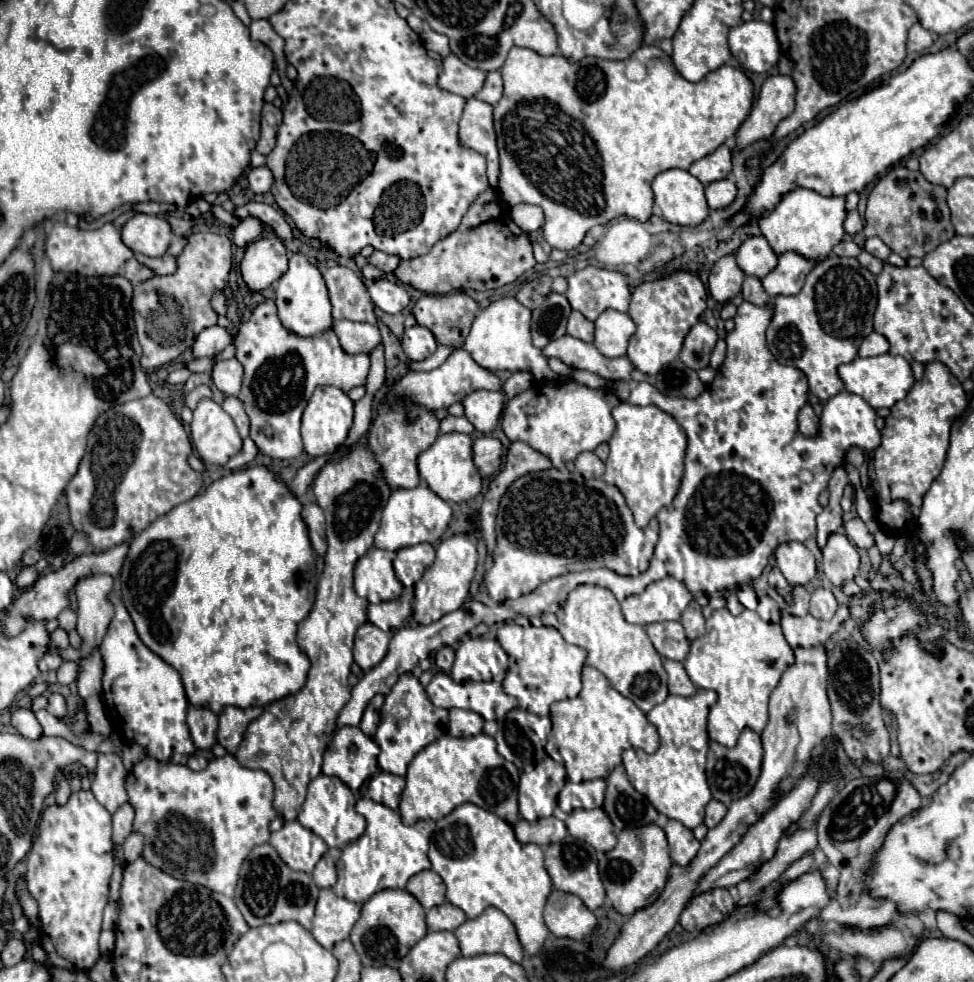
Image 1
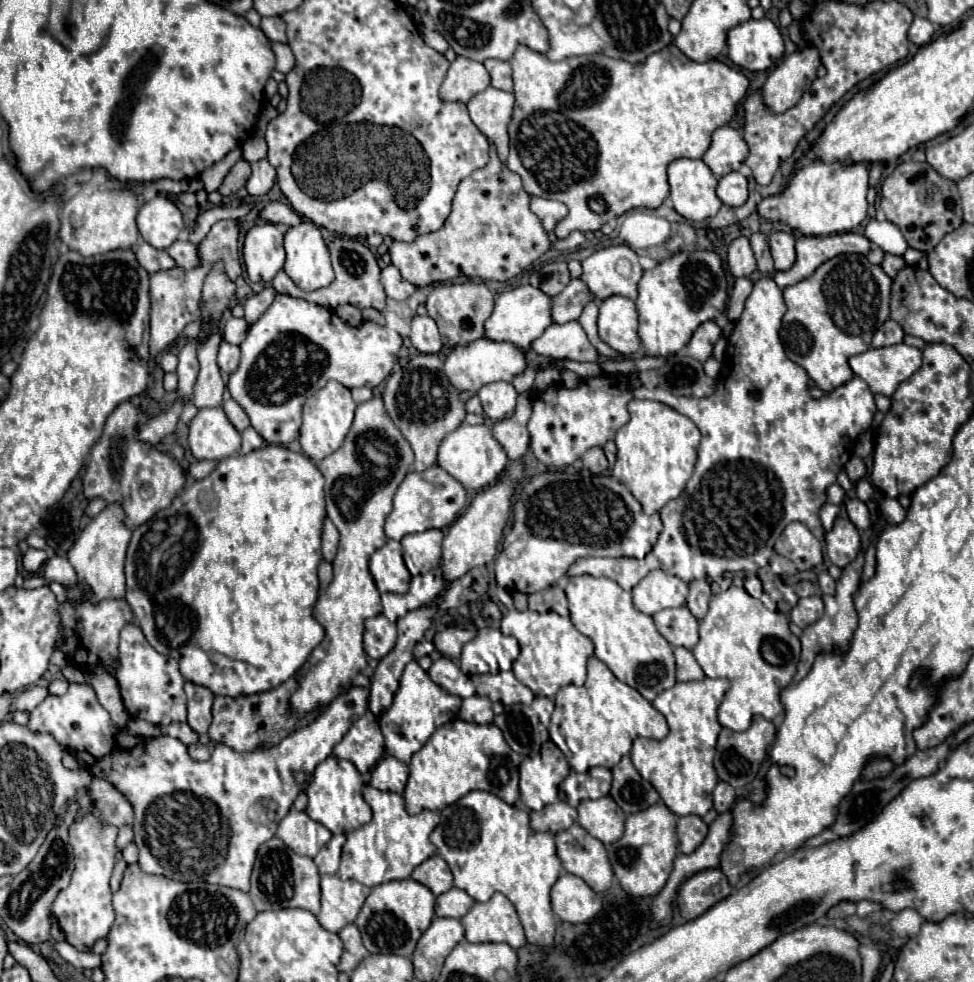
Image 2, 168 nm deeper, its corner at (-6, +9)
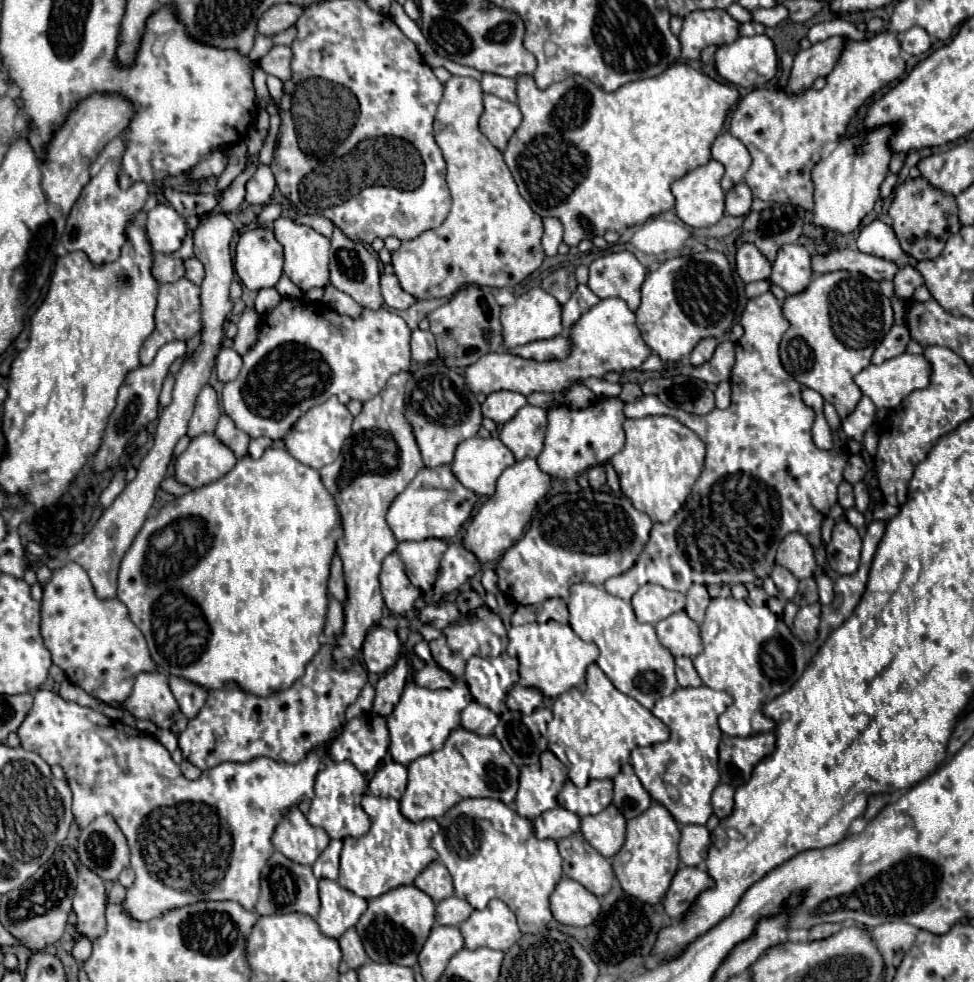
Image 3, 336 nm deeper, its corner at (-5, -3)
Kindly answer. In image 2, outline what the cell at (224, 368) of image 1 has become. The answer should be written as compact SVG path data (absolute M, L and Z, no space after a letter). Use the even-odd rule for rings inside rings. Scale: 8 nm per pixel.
M222 342L220 344L220 352L218 352L218 366L222 372L236 372L240 364L240 348L238 346L232 346L228 342Z

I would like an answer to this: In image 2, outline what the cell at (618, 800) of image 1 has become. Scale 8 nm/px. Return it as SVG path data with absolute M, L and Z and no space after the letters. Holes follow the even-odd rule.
M624 756L614 768L612 768L614 780L612 780L612 790L610 796L614 798L614 802L626 812L640 812L646 810L654 804L660 802L658 792L654 790L654 786L650 782L646 782L638 770L634 768L630 756Z

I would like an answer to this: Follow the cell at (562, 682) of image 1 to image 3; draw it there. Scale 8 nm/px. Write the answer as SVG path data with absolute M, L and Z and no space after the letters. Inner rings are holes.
M549 620L549 622L545 622L545 624L535 624L535 622L533 622L533 624L523 624L523 626L513 626L513 628L509 630L509 646L507 646L506 652L507 654L517 654L517 656L512 656L512 657L515 658L517 657L517 660L519 660L519 676L521 676L521 680L519 680L519 684L521 684L521 686L531 686L531 688L539 688L539 690L543 692L543 696L545 696L545 698L547 698L549 702L551 702L551 700L555 700L555 698L557 698L559 694L563 694L565 690L569 690L571 686L583 686L583 680L585 680L585 668L587 668L587 666L589 666L591 662L595 662L595 660L597 660L597 656L599 656L599 648L597 648L597 646L595 646L593 642L585 642L585 640L581 640L581 638L579 638L579 636L577 636L577 634L573 632L573 628L571 628L569 624L559 624L559 622L555 622L555 620Z

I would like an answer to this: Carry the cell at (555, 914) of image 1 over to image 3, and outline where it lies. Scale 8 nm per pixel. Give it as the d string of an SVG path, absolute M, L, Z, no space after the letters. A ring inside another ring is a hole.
M563 876L551 894L551 912L557 922L569 926L589 926L599 916L599 900L579 882Z

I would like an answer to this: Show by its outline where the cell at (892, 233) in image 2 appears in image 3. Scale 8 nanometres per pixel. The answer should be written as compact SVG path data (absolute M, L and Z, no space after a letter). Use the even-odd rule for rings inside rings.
M873 220L861 228L861 232L857 236L857 248L865 254L873 254L873 256L879 256L885 260L893 260L897 264L903 262L907 266L915 267L918 263L917 260L907 256L901 250L893 228L887 226L883 220Z

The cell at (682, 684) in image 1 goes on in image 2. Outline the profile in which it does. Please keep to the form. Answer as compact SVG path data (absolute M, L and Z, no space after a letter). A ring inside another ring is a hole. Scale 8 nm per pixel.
M674 648L676 656L676 680L678 682L692 682L692 680L704 680L706 674L694 660L692 652L688 648Z

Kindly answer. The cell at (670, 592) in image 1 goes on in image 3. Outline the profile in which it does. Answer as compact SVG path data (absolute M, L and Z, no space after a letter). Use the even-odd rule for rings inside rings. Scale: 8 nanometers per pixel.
M645 584L633 594L633 610L639 622L655 624L685 608L685 594L665 590L659 584Z

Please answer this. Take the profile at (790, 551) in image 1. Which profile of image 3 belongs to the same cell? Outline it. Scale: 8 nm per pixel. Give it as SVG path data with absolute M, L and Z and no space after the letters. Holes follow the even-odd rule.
M791 532L779 544L777 550L777 564L791 570L795 578L811 578L815 570L815 556L811 544L799 532Z

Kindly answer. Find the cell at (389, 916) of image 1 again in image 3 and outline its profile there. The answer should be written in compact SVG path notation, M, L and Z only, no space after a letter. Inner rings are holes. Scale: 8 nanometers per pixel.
M411 884L411 886L397 886L377 898L371 898L369 908L357 922L357 928L365 952L371 960L413 966L433 924L435 924L435 902L425 892L421 892L417 886Z

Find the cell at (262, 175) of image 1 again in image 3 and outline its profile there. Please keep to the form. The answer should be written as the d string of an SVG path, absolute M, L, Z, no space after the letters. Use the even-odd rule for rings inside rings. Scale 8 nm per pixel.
M259 164L253 178L247 182L245 202L249 202L249 204L265 204L271 198L273 188L275 188L275 176L273 176L271 168L265 166L265 164Z

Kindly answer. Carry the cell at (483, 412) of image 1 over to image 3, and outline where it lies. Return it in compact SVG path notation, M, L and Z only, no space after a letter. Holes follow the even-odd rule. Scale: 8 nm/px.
M501 390L501 392L493 392L487 396L487 400L483 402L483 416L485 418L491 418L493 422L497 424L505 424L509 422L517 410L521 406L527 404L527 398L519 392L507 392L507 390Z

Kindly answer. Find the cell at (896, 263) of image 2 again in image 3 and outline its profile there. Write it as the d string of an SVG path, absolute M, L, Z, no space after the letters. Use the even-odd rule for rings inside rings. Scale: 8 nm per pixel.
M905 266L905 268L901 268L897 272L893 284L895 284L895 296L897 298L911 298L913 290L917 286L923 286L925 280L923 280L923 276L913 266Z

